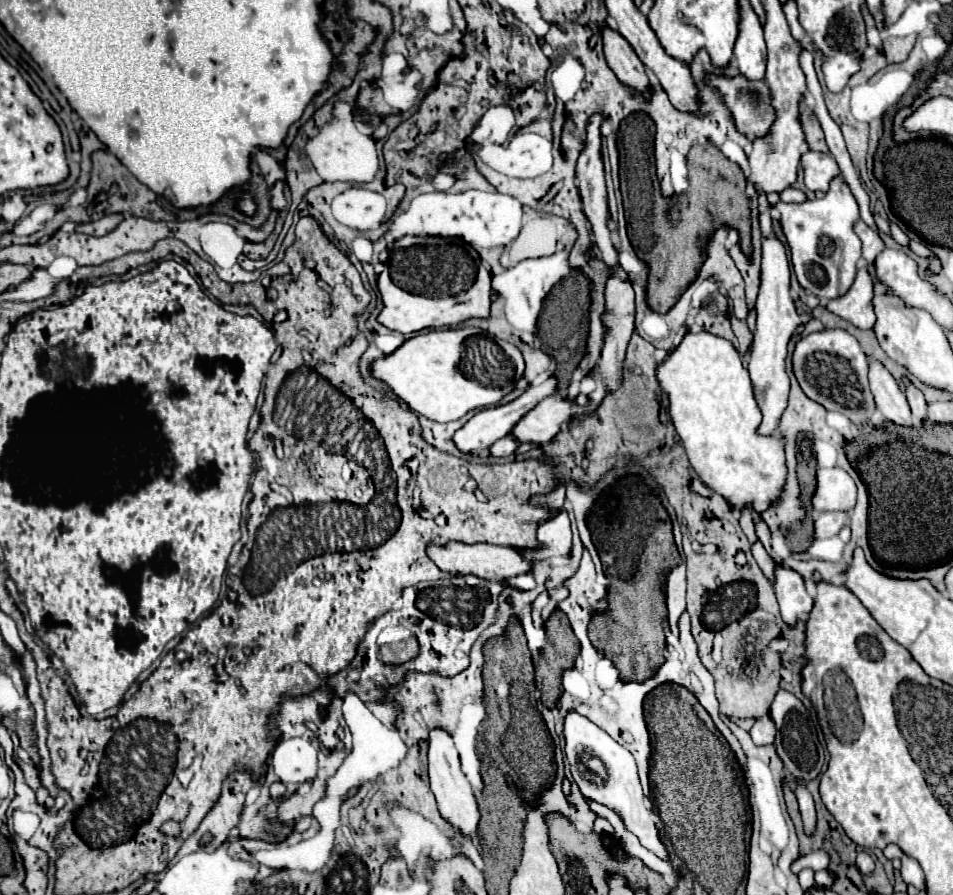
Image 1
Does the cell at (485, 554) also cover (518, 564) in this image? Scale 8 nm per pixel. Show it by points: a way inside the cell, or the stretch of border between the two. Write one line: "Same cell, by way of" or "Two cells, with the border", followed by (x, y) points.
Same cell, by way of (502, 562)

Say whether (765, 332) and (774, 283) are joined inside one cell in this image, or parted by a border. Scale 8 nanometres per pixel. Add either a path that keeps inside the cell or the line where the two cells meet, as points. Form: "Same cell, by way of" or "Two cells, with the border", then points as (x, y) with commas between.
Same cell, by way of (769, 308)

